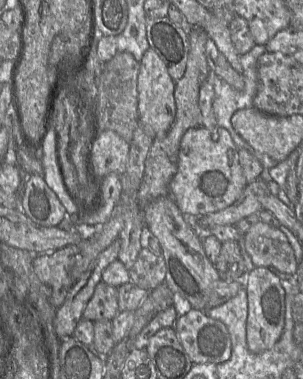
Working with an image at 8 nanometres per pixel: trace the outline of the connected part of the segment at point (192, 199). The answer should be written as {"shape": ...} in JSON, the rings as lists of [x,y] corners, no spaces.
{"shape":[[[223,127],[188,129],[181,138],[177,171],[169,191],[180,211],[188,218],[222,210],[235,202],[247,186],[238,160],[238,147]]]}

